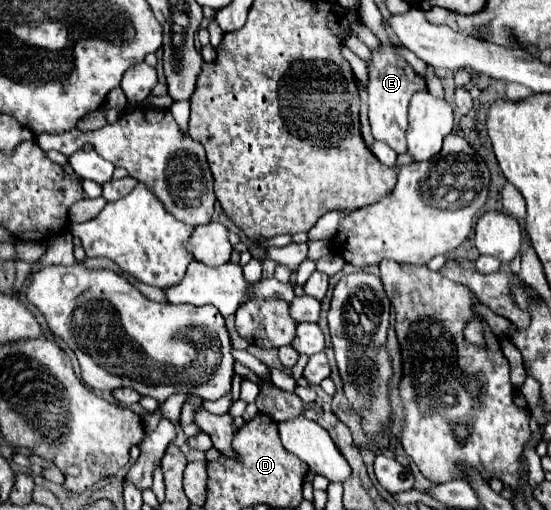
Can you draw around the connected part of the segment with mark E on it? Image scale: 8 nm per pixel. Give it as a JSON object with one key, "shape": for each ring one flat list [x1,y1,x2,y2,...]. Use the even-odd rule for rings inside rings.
{"shape":[[379,44,377,50,371,50,371,62,367,64,369,72,369,124,371,124,371,134,375,140,381,140,389,144,397,154,403,154,407,150,407,140,405,140,405,130,407,130,407,108,409,100,415,92,425,88,425,78,419,76,405,58,397,54,395,44]]}

